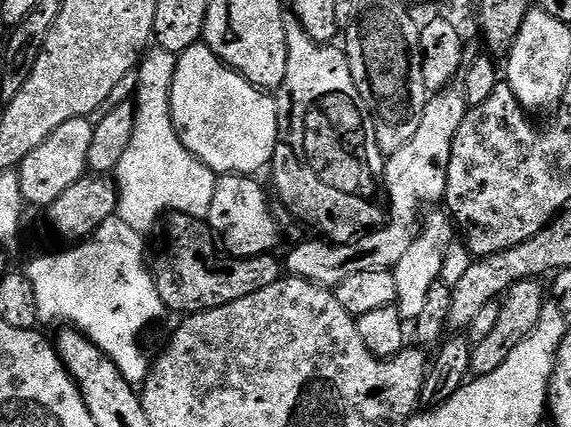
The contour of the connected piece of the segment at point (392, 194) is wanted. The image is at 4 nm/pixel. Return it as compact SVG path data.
M449 86L444 91L435 93L424 108L422 122L418 125L414 138L410 138L410 142L406 142L402 150L391 153L384 161L382 188L383 191L384 188L388 191L388 200L392 203L392 212L390 208L387 223L347 244L316 239L317 241L308 240L305 244L298 245L289 254L288 264L286 260L287 275L335 290L342 282L346 282L346 278L350 278L350 274L362 274L362 270L395 270L398 262L402 262L406 250L410 250L410 246L416 241L418 221L421 219L420 207L423 204L436 206L443 201L454 138L469 107L459 87Z

